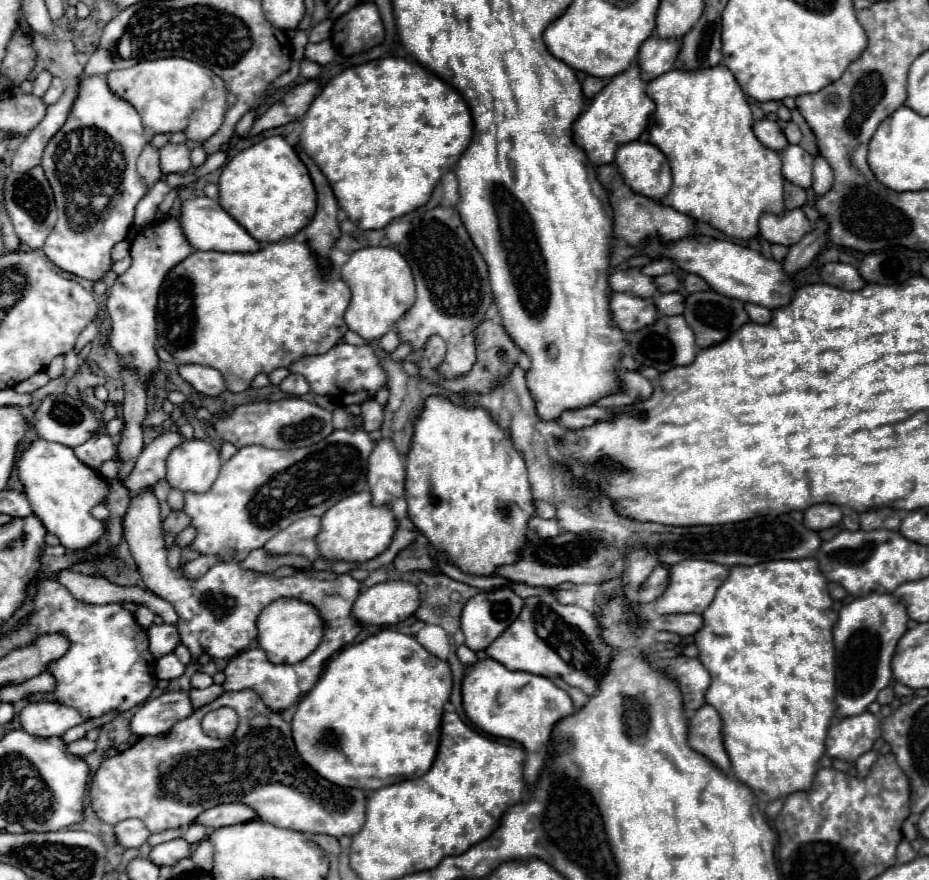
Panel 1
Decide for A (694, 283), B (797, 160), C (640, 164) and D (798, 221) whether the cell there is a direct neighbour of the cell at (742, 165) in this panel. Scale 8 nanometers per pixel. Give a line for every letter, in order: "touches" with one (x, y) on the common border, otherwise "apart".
A: apart
B: touches (780, 166)
C: touches (668, 165)
D: touches (763, 215)

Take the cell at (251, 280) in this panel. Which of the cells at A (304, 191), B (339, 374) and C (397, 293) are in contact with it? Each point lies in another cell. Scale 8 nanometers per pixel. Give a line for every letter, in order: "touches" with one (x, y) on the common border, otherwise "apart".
A: touches (278, 241)
B: touches (316, 354)
C: touches (350, 298)

